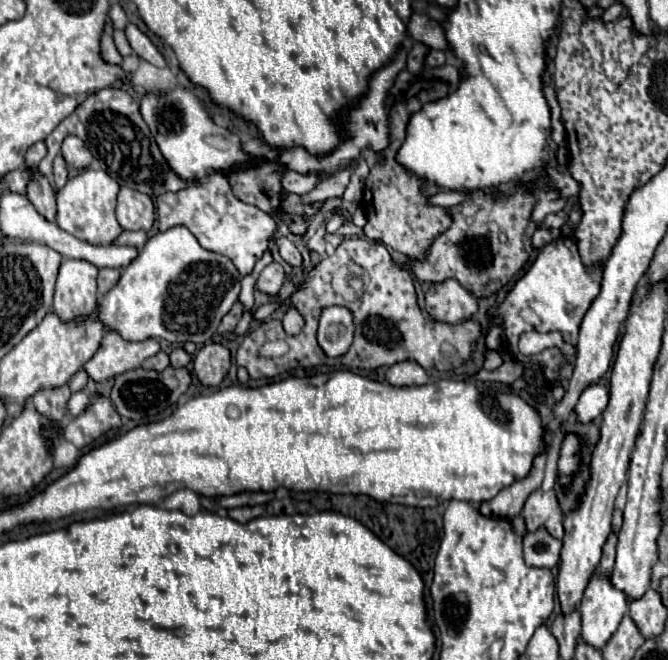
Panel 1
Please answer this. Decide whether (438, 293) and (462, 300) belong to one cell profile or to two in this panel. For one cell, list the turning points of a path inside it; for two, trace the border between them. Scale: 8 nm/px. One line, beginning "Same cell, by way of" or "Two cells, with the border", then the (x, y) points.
Same cell, by way of (453, 293)

